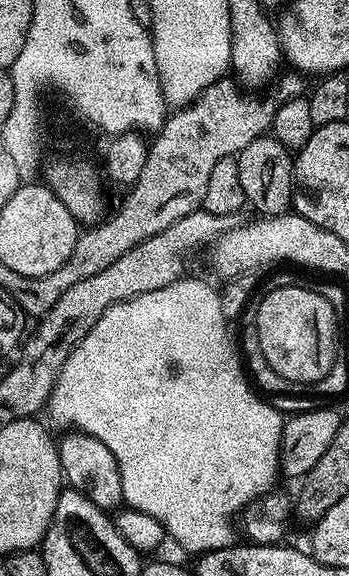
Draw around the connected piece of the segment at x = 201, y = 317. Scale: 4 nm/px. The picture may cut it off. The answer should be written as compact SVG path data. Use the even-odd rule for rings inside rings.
M183 278L155 292L145 292L135 296L133 300L124 300L121 304L106 308L96 324L70 349L62 368L58 371L54 389L50 391L48 399L51 420L49 423L70 428L66 430L73 430L75 433L83 432L104 442L104 446L112 450L120 466L120 478L124 486L123 501L138 512L150 514L152 518L156 518L156 522L164 526L167 537L171 541L175 540L184 551L194 552L193 554L205 554L214 552L217 548L227 547L234 536L234 524L230 521L230 516L236 515L241 508L249 509L255 502L261 501L271 491L269 488L273 486L274 479L280 476L284 416L281 416L268 401L261 400L266 398L259 395L252 387L247 369L244 367L243 357L235 341L234 344L230 341L226 328L228 328L228 321L224 318L220 306L219 289L205 284L202 280Z

